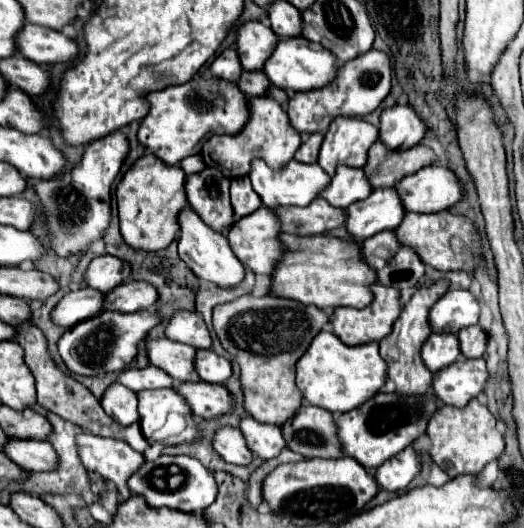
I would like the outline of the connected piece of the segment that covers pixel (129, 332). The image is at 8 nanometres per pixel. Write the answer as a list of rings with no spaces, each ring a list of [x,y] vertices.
[[[140,310],[140,312],[132,312],[132,314],[102,312],[90,320],[76,324],[68,332],[64,332],[64,336],[58,340],[58,352],[60,352],[66,368],[74,374],[104,376],[108,372],[120,372],[132,364],[138,342],[158,322],[160,322],[160,316],[150,310]]]

